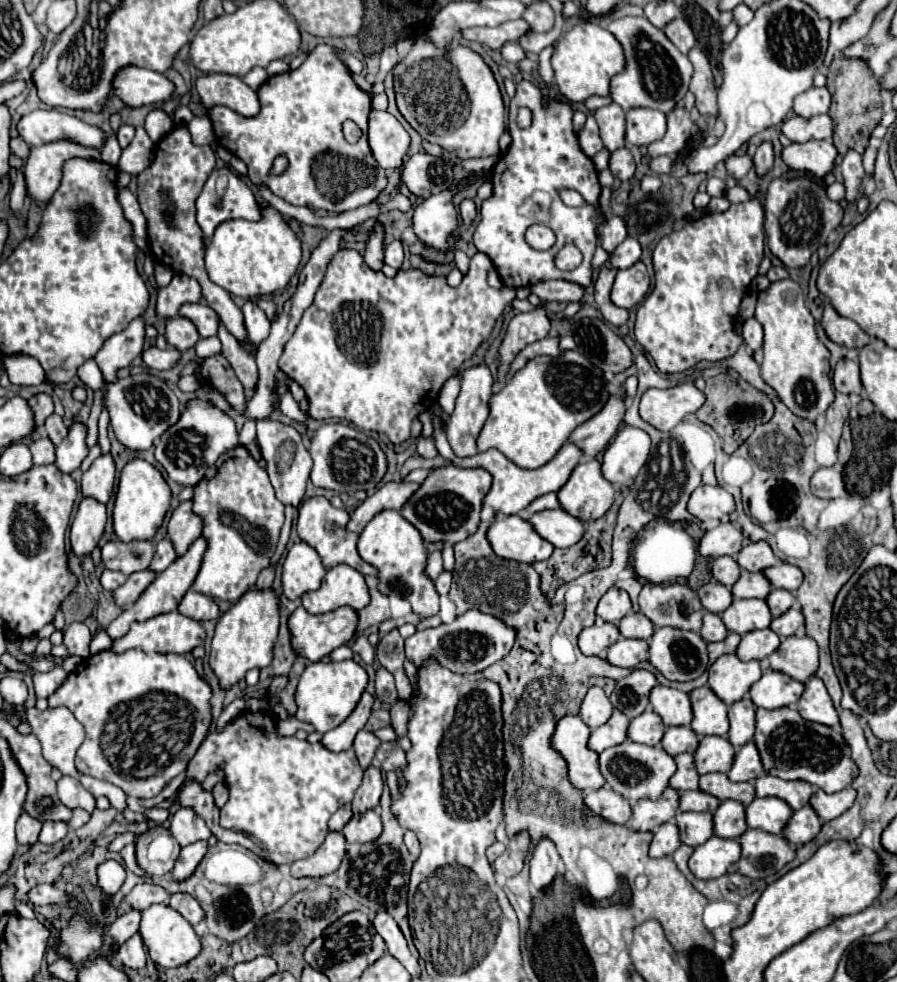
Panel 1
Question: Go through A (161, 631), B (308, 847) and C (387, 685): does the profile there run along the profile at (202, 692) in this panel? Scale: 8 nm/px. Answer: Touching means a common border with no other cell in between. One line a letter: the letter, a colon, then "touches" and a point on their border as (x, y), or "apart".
A: touches (148, 653)
B: touches (196, 750)
C: apart

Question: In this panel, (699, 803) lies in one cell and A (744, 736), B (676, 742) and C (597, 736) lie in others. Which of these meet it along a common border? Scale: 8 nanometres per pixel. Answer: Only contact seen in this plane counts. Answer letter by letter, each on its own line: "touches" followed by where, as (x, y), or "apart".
A: apart
B: apart
C: apart

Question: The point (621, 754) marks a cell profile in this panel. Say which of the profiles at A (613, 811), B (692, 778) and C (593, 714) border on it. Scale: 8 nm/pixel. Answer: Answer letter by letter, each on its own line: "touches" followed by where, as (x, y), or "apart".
A: touches (619, 793)
B: touches (674, 772)
C: apart

